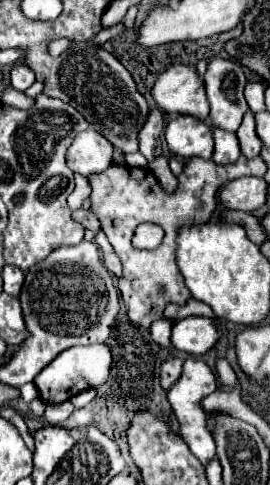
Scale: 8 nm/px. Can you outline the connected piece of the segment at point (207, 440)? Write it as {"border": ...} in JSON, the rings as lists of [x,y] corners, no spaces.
{"border":[[[185,360],[183,364],[183,374],[179,376],[179,380],[169,388],[167,392],[167,398],[169,398],[169,404],[177,416],[177,422],[179,422],[179,434],[181,438],[185,440],[185,444],[189,446],[189,450],[205,464],[209,458],[215,458],[215,442],[213,442],[213,436],[209,434],[207,430],[207,422],[205,422],[205,410],[201,406],[203,398],[209,396],[211,392],[217,390],[217,380],[215,380],[215,374],[213,370],[203,362],[203,360]]]}

